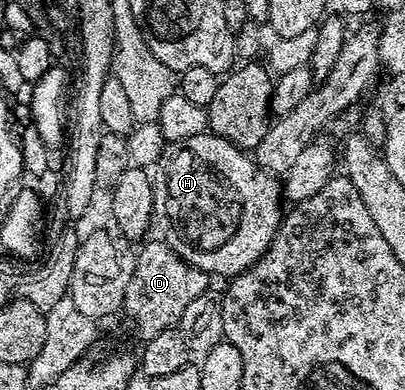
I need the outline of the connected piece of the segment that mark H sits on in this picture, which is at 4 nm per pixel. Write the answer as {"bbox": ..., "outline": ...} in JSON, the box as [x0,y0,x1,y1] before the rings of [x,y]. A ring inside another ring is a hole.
{"bbox":[152,132,284,280],"outline":[[[207,132],[200,136],[192,136],[188,140],[169,143],[165,152],[162,154],[162,159],[158,161],[152,177],[154,179],[154,216],[160,222],[162,218],[162,226],[166,229],[166,234],[164,234],[165,241],[169,242],[170,247],[187,264],[200,268],[203,272],[211,276],[217,276],[219,274],[222,280],[229,280],[236,274],[243,274],[248,267],[255,266],[264,256],[266,249],[272,244],[279,226],[282,225],[282,219],[284,217],[284,209],[282,210],[282,202],[284,203],[283,183],[275,175],[271,174],[269,170],[262,169],[261,165],[255,162],[253,157],[243,147],[237,146],[235,142],[230,142],[226,138],[221,138],[216,133]]]}

